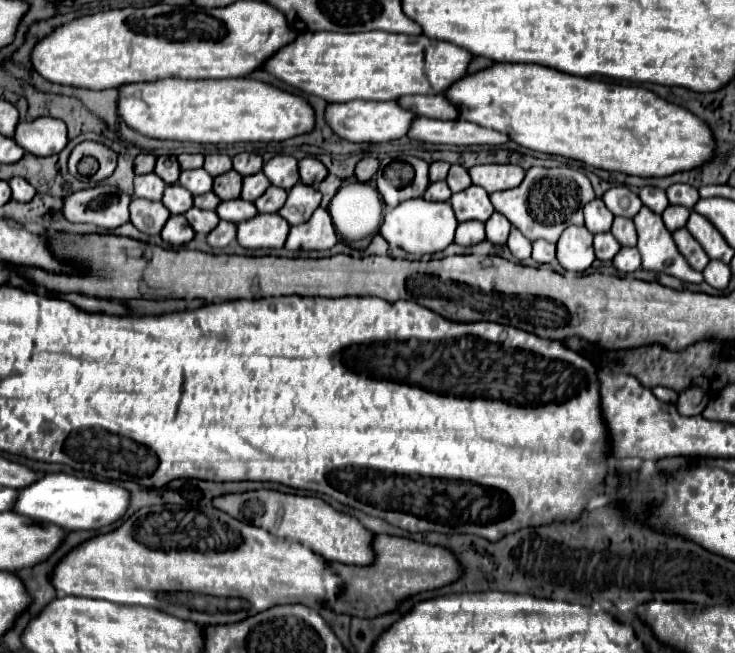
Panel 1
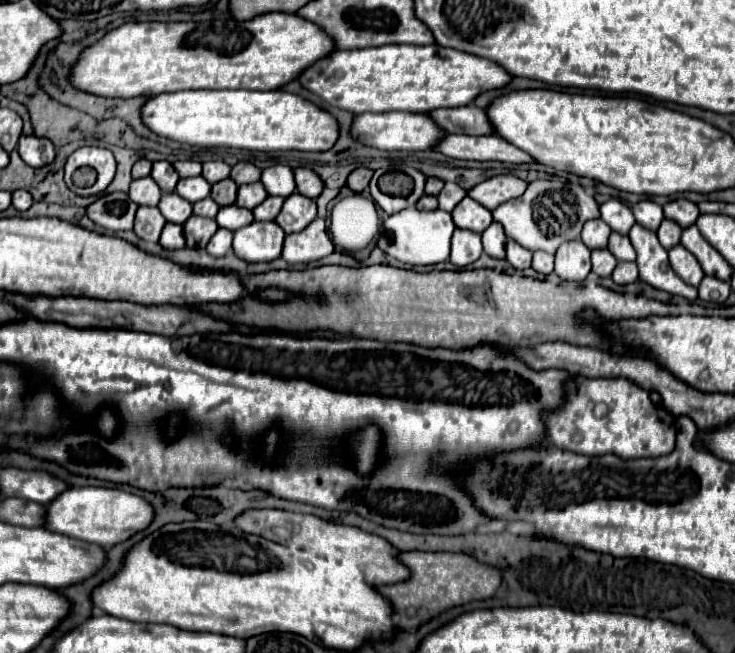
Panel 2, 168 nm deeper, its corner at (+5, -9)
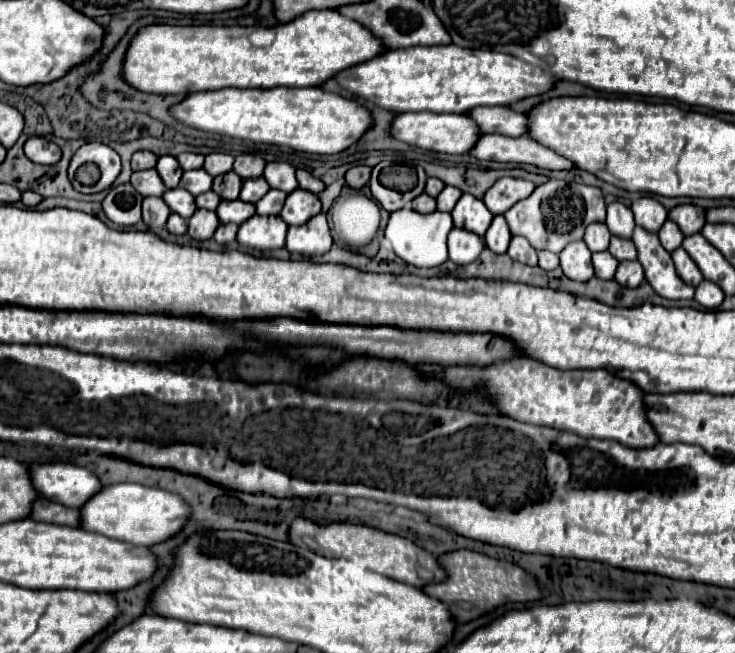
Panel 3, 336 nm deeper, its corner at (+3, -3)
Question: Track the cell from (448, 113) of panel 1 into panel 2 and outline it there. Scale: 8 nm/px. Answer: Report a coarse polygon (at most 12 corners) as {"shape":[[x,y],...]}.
{"shape":[[476,105],[436,109],[428,115],[448,133],[494,133]]}

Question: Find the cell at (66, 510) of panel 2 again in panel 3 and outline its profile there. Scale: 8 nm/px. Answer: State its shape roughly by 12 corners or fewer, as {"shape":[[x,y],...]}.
{"shape":[[138,483],[106,485],[80,529],[130,545],[180,531],[188,505]]}

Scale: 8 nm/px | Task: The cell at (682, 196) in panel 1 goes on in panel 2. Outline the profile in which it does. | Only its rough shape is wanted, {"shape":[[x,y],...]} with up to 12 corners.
{"shape":[[688,199],[664,205],[664,217],[682,229],[694,225],[700,211]]}

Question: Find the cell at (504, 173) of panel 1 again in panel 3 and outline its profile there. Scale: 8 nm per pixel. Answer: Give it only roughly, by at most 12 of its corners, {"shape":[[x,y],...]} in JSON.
{"shape":[[516,177],[498,179],[484,195],[492,215],[526,199],[534,183]]}

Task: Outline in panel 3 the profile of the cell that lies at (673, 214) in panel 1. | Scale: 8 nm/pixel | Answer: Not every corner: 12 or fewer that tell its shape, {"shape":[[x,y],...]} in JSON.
{"shape":[[670,219],[658,231],[664,249],[682,245],[684,233]]}

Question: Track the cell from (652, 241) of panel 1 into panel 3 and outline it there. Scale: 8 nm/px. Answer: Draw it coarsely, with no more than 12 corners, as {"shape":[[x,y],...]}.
{"shape":[[636,227],[632,241],[646,281],[666,299],[692,299],[656,233]]}

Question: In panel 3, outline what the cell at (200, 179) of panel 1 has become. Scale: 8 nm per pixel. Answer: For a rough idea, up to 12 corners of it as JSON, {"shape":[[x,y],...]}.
{"shape":[[204,169],[184,171],[180,185],[194,197],[212,189]]}

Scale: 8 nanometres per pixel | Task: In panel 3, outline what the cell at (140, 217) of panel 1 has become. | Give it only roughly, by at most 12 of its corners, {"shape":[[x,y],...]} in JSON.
{"shape":[[146,197],[142,221],[150,229],[162,229],[170,217],[162,197]]}

